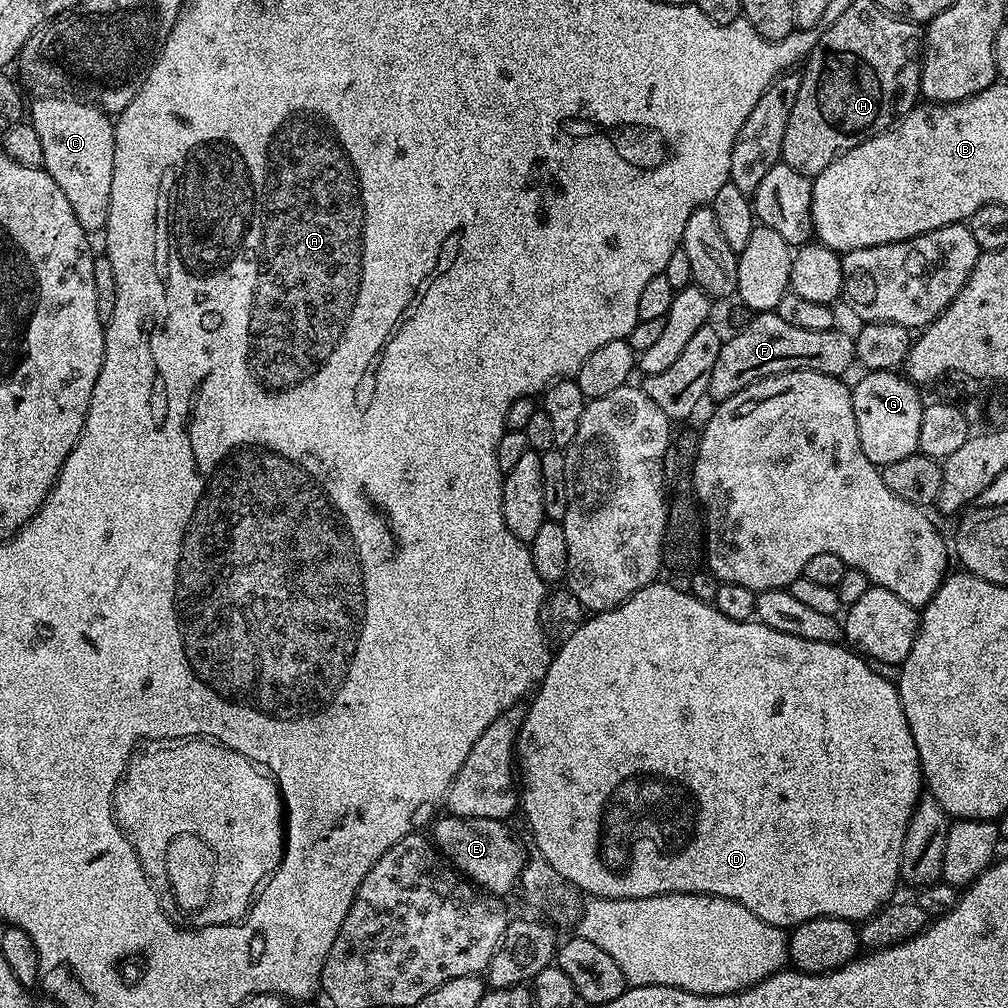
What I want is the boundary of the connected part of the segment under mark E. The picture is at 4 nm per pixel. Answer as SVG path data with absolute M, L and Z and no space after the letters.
M444 814L431 825L430 839L441 857L461 877L467 878L485 892L505 894L515 884L517 887L526 867L524 848L508 826L505 821L494 818L462 818Z

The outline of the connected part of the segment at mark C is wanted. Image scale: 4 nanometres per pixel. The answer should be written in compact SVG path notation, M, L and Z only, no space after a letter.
M44 94L30 104L30 123L34 130L38 130L38 139L42 142L43 169L58 182L62 194L70 201L74 210L74 218L89 234L103 233L108 226L110 214L110 186L114 178L114 134L116 133L109 113L103 108L96 107L95 103L85 102L83 99L68 100L64 94Z

